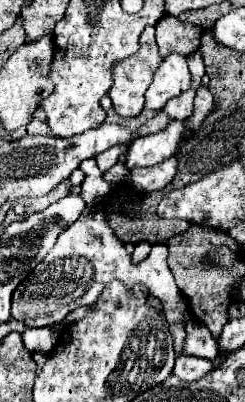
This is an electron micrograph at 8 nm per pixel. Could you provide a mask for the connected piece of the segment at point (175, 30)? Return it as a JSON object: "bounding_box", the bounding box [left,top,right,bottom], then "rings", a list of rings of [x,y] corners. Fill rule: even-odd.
{"bounding_box":[156,16,204,58],"rings":[[[164,16],[156,24],[156,42],[160,48],[160,56],[166,58],[170,54],[182,54],[188,56],[200,48],[200,36],[204,28],[198,28],[198,24],[186,24],[178,18]]]}

